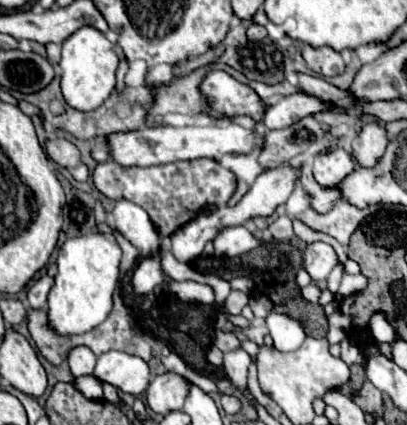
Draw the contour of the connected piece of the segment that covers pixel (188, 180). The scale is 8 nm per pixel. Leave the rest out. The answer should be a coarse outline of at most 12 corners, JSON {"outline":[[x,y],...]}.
{"outline":[[212,158],[150,168],[100,162],[94,186],[172,236],[236,178]]}

